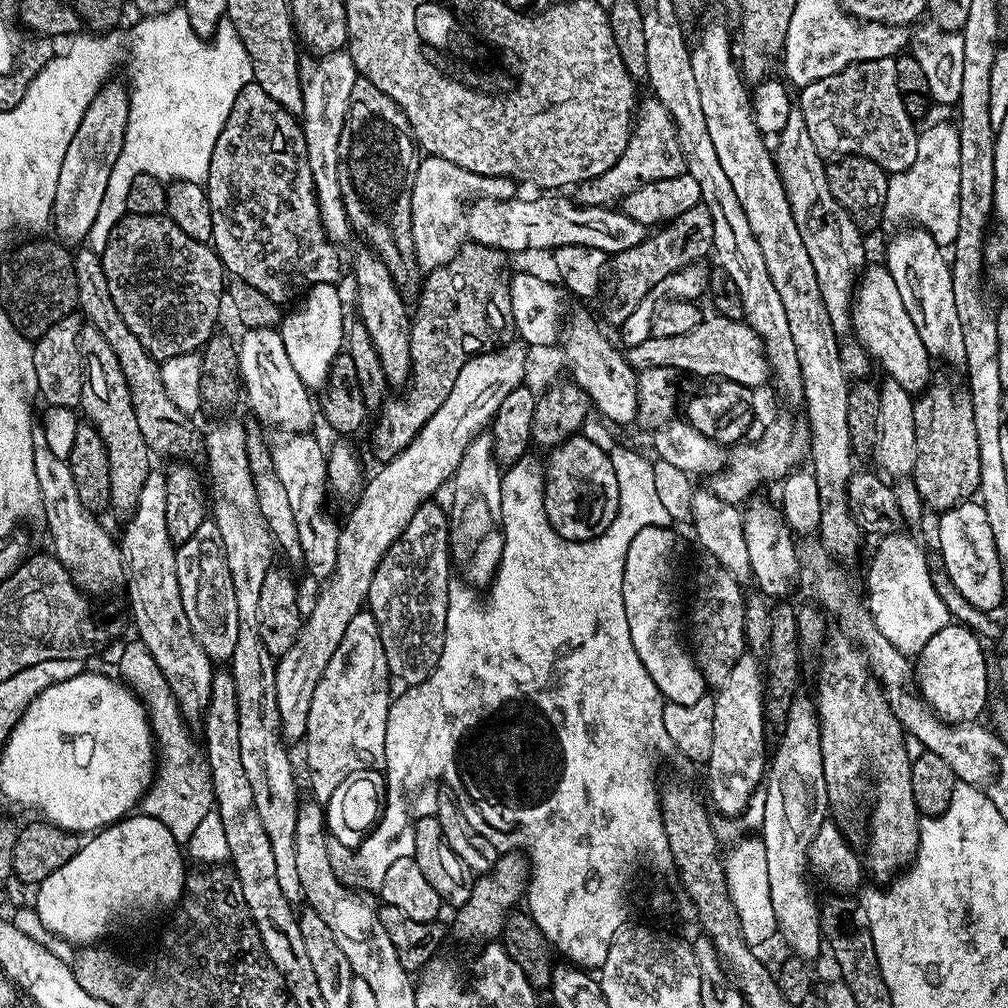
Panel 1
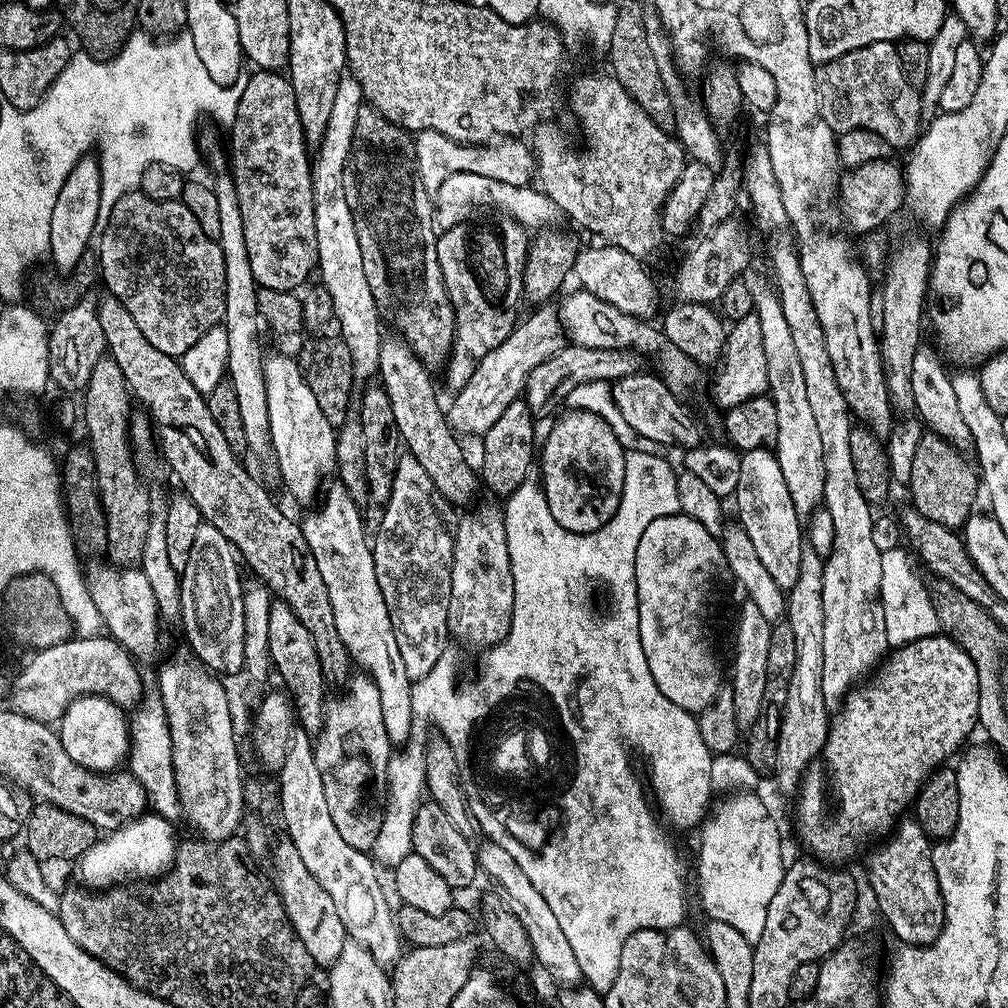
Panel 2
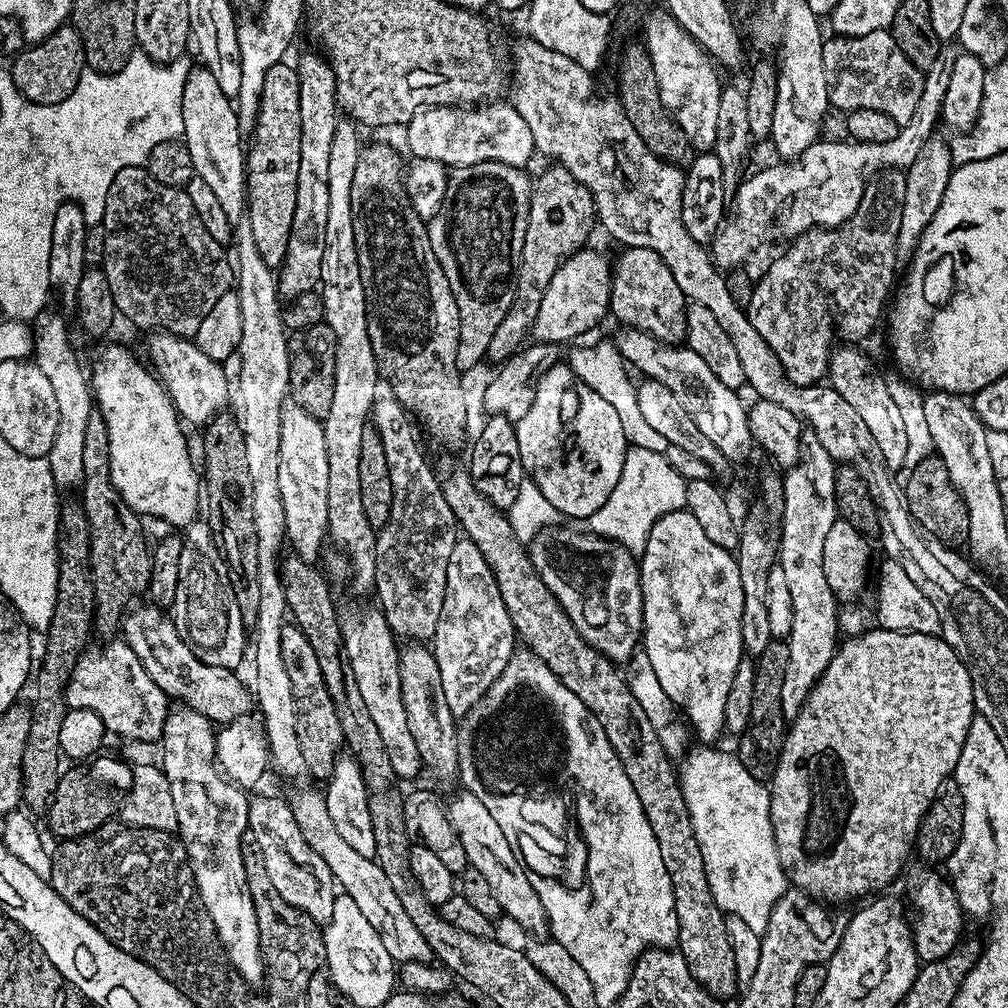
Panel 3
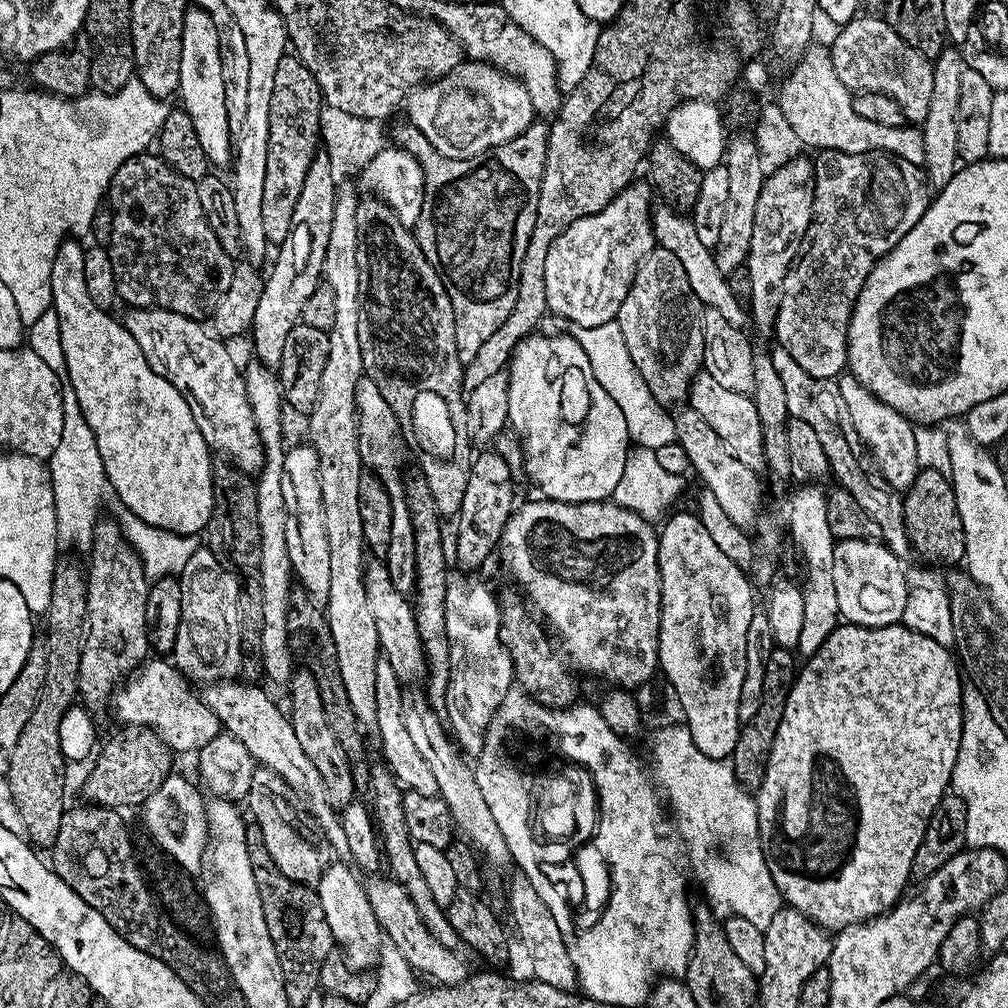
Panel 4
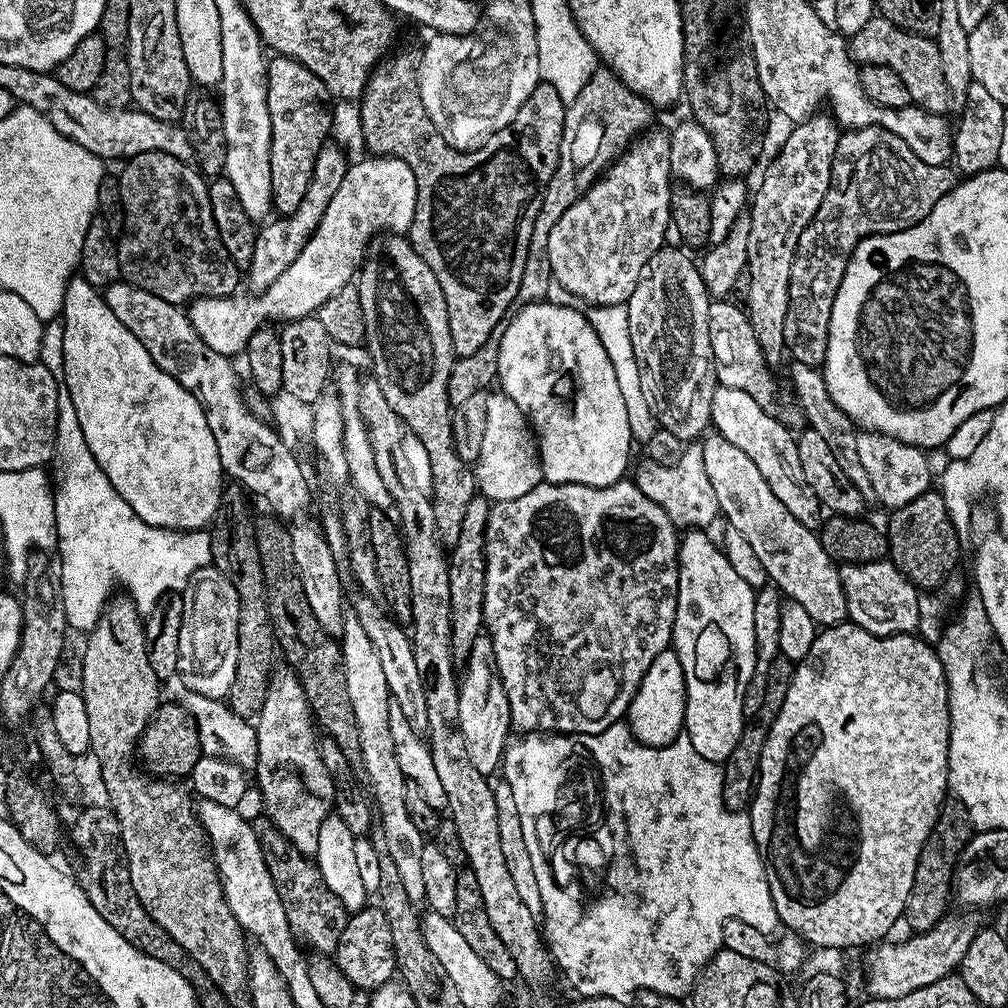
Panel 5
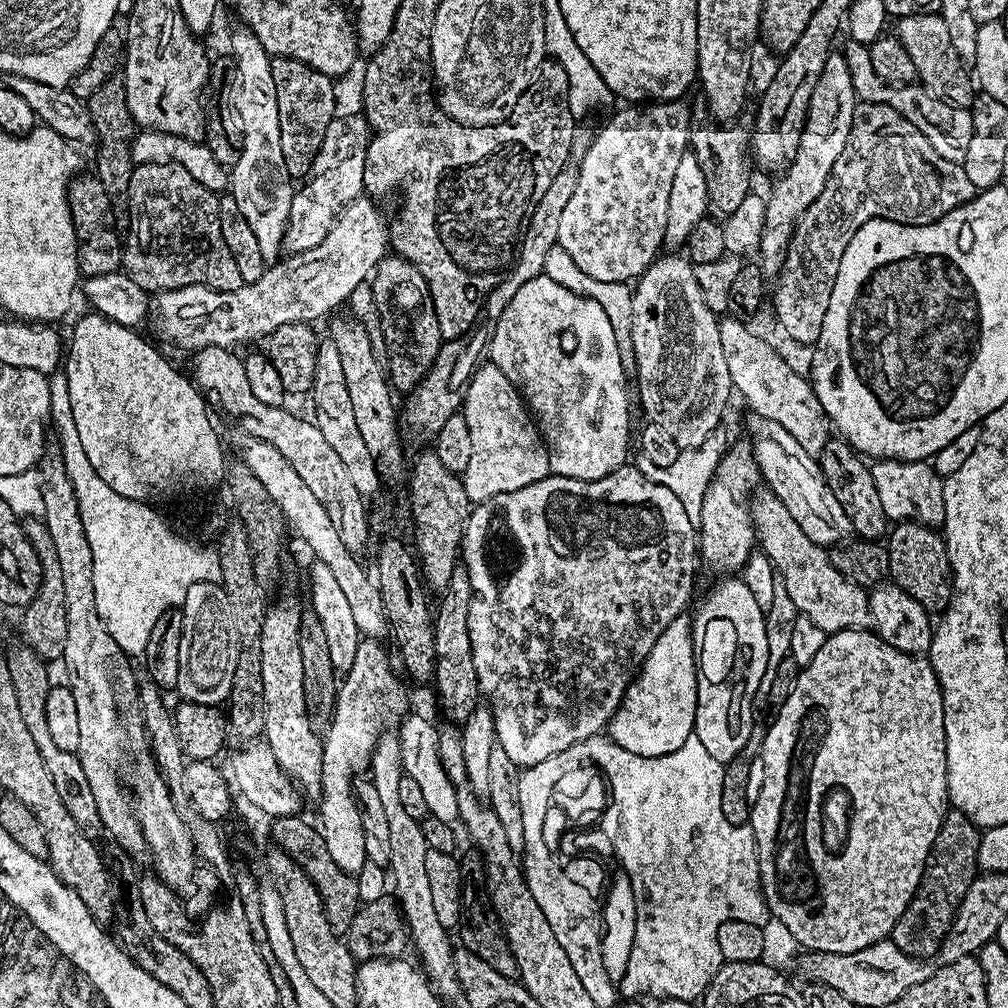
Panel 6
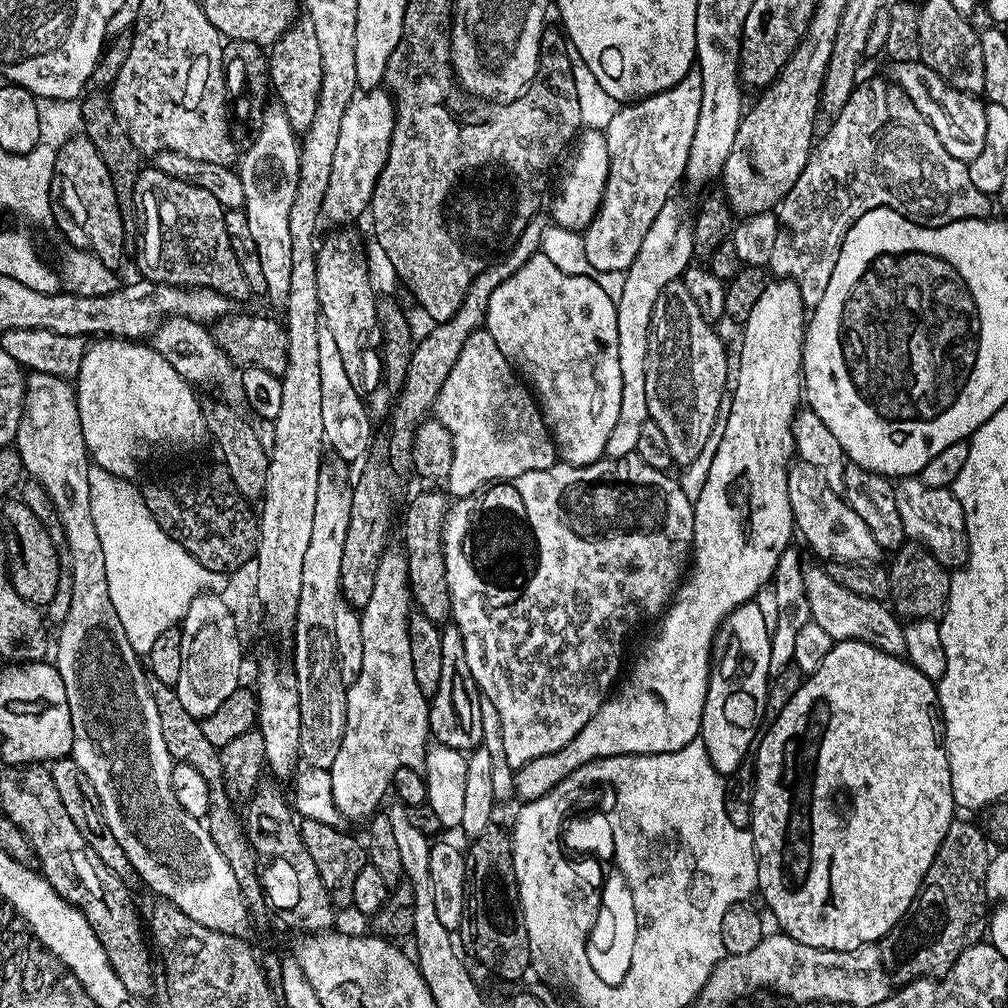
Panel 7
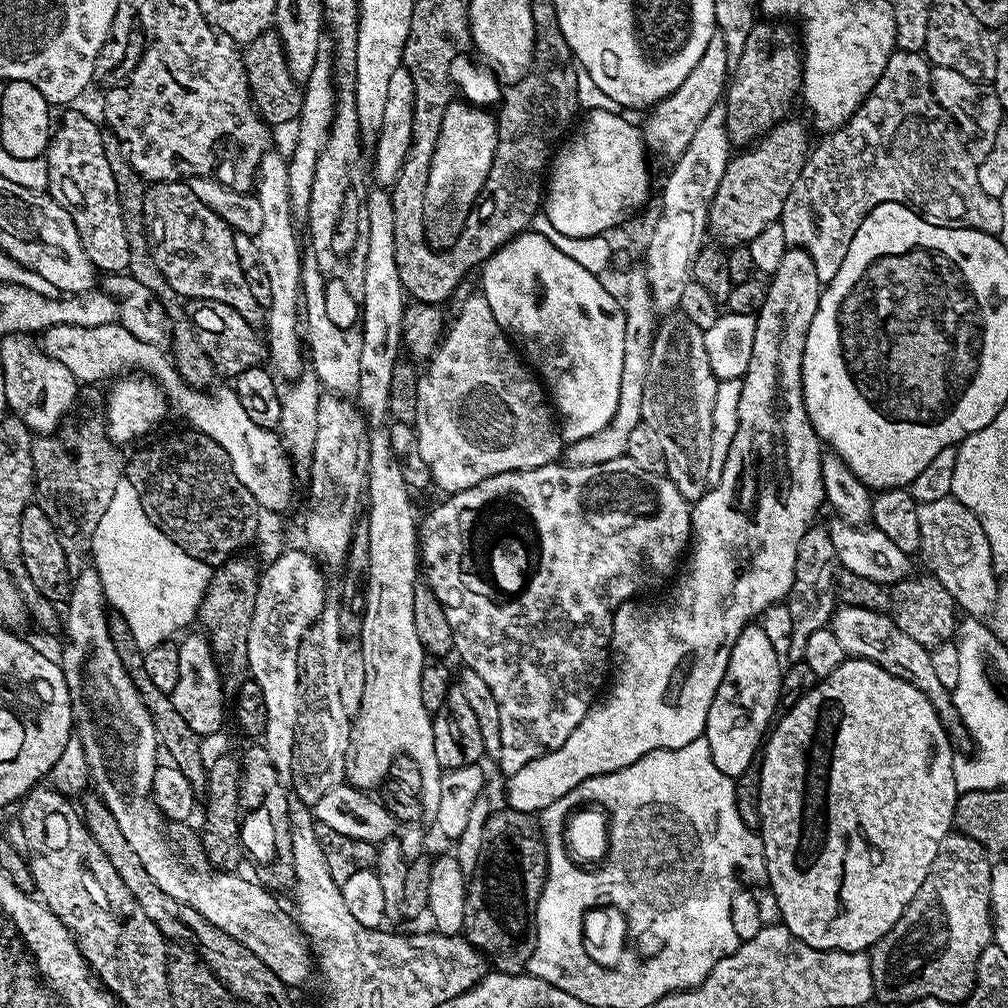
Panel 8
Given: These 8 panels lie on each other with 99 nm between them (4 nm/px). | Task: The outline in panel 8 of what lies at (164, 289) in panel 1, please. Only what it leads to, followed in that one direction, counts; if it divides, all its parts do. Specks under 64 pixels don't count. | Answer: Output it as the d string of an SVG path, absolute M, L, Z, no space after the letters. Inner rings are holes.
M153 183L146 192L146 208L150 213L150 239L152 252L158 262L158 270L162 270L162 274L168 276L168 281L171 282L177 296L181 298L189 296L189 301L192 302L198 300L222 302L238 310L238 314L242 314L246 322L257 326L265 323L266 308L254 298L253 291L250 290L250 285L246 280L246 274L243 273L242 263L238 258L237 233L210 206L206 206L206 202L200 201L194 195L194 190L188 188L187 183Z

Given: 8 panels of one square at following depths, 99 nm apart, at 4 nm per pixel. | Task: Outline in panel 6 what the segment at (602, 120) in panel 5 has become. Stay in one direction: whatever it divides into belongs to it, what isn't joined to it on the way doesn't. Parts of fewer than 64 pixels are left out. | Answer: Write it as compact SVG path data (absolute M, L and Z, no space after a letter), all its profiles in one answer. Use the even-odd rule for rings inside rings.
M565 166L554 178L554 182L550 182L550 187L547 188L546 194L542 194L538 206L534 206L534 214L530 214L528 228L524 231L524 236L518 245L516 263L512 265L511 272L507 273L504 280L498 282L498 286L494 286L494 290L488 295L486 320L488 316L489 325L495 326L498 318L502 318L502 310L510 302L510 298L514 298L514 294L518 294L518 286L526 286L526 282L530 282L530 278L543 273L546 266L546 254L550 254L550 250L557 247L558 218L562 218L562 210L566 210L566 202L570 202L570 194L574 194L576 173L575 167Z

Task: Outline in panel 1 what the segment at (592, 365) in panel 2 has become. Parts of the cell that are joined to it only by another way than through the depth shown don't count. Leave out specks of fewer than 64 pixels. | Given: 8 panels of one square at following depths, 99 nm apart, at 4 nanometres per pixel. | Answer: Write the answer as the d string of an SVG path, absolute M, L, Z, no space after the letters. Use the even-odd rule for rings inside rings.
M715 314L705 315L700 324L686 334L674 334L674 338L649 336L644 342L629 347L626 359L633 370L670 367L680 374L693 372L696 376L733 380L748 390L770 380L768 357L764 354L764 341L759 334L743 320L731 320Z

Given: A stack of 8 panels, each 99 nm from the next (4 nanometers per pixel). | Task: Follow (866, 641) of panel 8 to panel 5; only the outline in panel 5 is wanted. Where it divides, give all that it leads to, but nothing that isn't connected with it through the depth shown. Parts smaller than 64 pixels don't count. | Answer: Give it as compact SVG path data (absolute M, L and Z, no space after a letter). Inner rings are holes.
M715 430L709 431L702 440L702 453L706 475L718 496L719 515L724 520L728 519L727 527L738 530L738 534L742 534L742 538L750 542L754 554L758 554L758 559L762 561L769 581L779 588L787 599L802 606L816 625L831 626L841 623L845 619L848 607L844 601L840 568L826 554L819 535L809 525L798 522L798 518L794 518L794 514L790 514L790 510L786 510L786 506L778 502L774 490L770 490L766 478L762 478L761 472L758 471L758 466L754 466L754 462L750 462L750 457L742 450L738 450L734 442L726 442L726 438L722 438Z

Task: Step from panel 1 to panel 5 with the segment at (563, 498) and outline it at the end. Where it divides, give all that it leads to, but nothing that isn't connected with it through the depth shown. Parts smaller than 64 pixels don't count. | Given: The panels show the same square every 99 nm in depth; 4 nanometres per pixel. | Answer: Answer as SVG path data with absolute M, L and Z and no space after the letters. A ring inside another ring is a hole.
M525 303L521 307L524 309L503 325L496 371L499 391L506 393L528 417L538 441L540 465L547 483L599 488L617 484L625 479L634 441L618 380L614 378L614 366L610 366L610 358L606 358L606 350L602 350L602 342L587 315L584 317L578 309L564 304L548 303Z

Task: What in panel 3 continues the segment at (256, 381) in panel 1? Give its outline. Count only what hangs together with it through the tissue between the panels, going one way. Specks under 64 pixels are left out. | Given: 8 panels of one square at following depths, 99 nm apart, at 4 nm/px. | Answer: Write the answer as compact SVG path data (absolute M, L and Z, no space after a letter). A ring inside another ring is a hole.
M289 403L282 414L282 446L278 450L278 487L282 493L282 507L286 509L286 540L291 551L307 564L319 561L324 540L329 539L328 515L330 514L330 458L326 458L326 434L321 421L314 419L302 406Z

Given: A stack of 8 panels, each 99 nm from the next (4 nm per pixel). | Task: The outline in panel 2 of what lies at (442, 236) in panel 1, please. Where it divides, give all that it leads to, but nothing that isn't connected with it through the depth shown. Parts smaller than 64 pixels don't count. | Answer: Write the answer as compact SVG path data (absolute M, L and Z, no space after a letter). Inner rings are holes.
M434 130L415 133L416 173L425 192L434 194L451 173L482 174L482 178L494 178L498 182L510 182L510 186L523 188L534 180L534 152L520 138L508 138L487 146L459 144Z

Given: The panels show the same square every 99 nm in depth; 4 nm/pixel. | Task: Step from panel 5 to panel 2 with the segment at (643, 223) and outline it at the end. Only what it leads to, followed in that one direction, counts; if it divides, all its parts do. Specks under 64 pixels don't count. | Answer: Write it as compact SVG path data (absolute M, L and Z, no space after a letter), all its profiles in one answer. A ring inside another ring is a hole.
M548 306L533 312L536 312L533 316L528 316L525 320L523 317L517 323L506 342L502 342L497 348L490 350L486 358L482 358L470 382L466 382L466 386L455 393L456 401L453 402L452 409L447 409L446 419L457 433L482 434L490 426L494 426L502 410L506 410L506 406L510 406L510 402L517 400L523 393L530 370L534 370L534 366L546 362L546 358L565 347L566 340L562 335L562 321L559 315L553 309L551 312Z

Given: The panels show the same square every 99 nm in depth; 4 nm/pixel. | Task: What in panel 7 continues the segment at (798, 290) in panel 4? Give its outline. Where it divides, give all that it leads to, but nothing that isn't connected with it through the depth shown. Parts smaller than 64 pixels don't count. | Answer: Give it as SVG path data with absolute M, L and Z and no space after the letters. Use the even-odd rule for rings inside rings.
M861 79L857 83L844 109L835 115L833 120L836 121L833 122L832 129L829 130L824 141L821 144L819 141L813 147L806 166L798 178L798 182L794 182L792 189L787 192L778 205L780 229L778 230L778 239L774 242L774 254L770 258L767 267L773 277L787 278L799 286L805 309L811 310L816 307L818 302L822 302L822 294L826 294L826 286L830 286L830 274L834 274L834 262L838 262L842 242L846 238L850 226L854 226L854 222L858 222L858 218L862 218L862 214L866 214L875 208L892 208L895 212L900 212L903 216L907 216L908 219L915 220L917 224L930 228L940 228L943 224L958 222L959 220L978 220L989 215L989 193L978 190L978 186L974 186L974 182L970 182L967 163L954 158L950 154L950 150L946 150L946 146L942 146L942 138L938 138L938 134L934 134L934 126L930 126L930 122L926 122L926 118L922 118L918 106L914 106L914 102L910 102L910 98L904 93L903 87L899 83L889 80Z

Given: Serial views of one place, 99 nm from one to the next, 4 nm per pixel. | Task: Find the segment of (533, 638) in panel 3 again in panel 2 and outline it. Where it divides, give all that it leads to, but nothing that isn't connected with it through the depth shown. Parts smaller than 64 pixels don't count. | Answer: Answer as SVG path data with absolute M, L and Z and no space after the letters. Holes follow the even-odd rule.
M384 334L380 337L378 350L379 383L390 398L390 406L394 409L394 422L398 422L398 430L403 447L422 464L426 474L430 476L434 486L441 491L449 502L461 506L471 498L478 488L478 476L468 465L457 435L453 432L447 419L445 409L440 409L440 400L436 397L436 388L432 385L429 365L423 364L414 354L414 350L405 340L395 334Z

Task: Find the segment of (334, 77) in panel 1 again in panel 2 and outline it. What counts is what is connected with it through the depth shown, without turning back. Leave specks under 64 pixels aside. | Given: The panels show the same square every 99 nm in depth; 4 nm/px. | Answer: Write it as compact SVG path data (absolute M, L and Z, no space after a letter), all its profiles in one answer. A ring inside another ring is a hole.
M348 74L345 75L338 82L338 94L334 97L334 106L330 113L330 122L326 122L324 127L324 134L320 137L320 142L318 147L314 152L314 159L311 161L312 166L312 193L314 194L314 226L316 227L316 258L318 261L318 276L324 279L324 284L322 284L323 291L328 293L330 302L332 303L332 316L334 317L334 324L336 324L340 329L338 329L338 335L341 340L346 342L346 346L350 350L350 358L352 359L352 374L357 381L364 380L367 381L369 378L375 377L379 373L380 367L378 366L378 350L380 349L380 337L382 335L382 321L380 318L380 311L376 309L376 303L374 302L374 294L370 294L370 282L366 282L366 270L362 270L362 246L358 246L358 230L354 230L354 218L350 214L350 205L346 203L346 190L344 189L344 171L346 170L346 162L348 161L348 155L350 154L350 146L354 142L354 122L358 122L358 114L360 113L362 105L365 103L364 91L362 86L356 77Z

